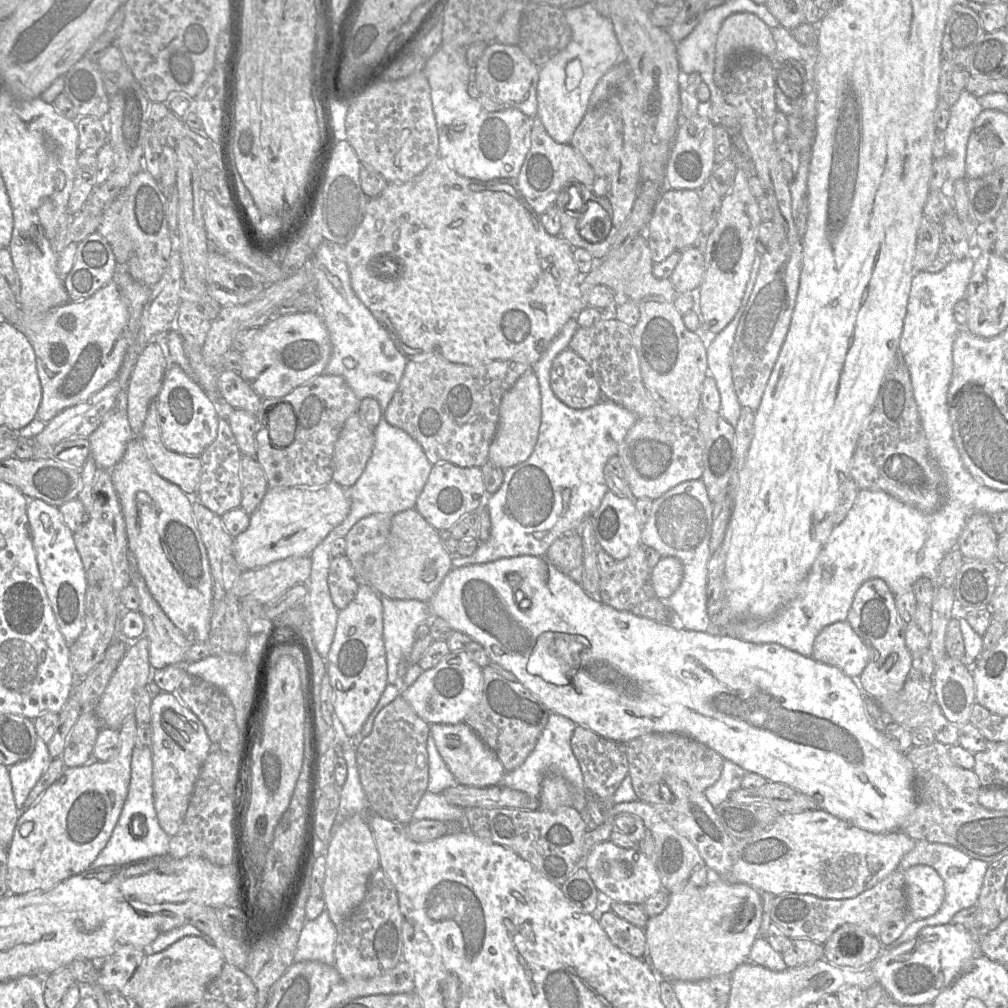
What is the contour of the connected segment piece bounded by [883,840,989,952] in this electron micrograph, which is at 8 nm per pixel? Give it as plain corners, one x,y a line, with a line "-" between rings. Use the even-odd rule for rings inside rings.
923,840
916,841
914,848
901,859
896,870
906,871
908,868
919,864
928,865
934,868
944,880
944,902
938,912
928,918
909,919
908,926
902,935
893,943
883,946
883,952
892,950
913,939
919,933
919,931
926,926
951,923
953,916
957,912
977,904
980,890
984,882
984,876
989,866
989,863
979,859
971,858
950,845
931,843

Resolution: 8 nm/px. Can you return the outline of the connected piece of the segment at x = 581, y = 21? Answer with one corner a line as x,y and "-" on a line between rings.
591,2
564,9
572,30
569,44
539,67
537,86
538,116
548,134
558,143
570,144
575,130
589,108
597,82
623,59
621,46
609,17
600,15

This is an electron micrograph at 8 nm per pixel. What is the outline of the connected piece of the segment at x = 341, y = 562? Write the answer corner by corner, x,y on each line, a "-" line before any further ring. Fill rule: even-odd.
346,555
332,558
328,587
332,601
338,610
344,609
354,599
359,583
357,573

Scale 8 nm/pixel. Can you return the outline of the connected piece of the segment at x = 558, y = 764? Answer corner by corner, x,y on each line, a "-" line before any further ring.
550,713
547,724
539,736
533,751
521,766
515,770
505,772
498,785
522,791
538,798
544,774
553,773
559,775
568,782
571,788
572,807
581,814
585,823
595,825
587,811
587,799
590,794
585,789
581,768
570,744
576,726
577,724
572,720
556,713

